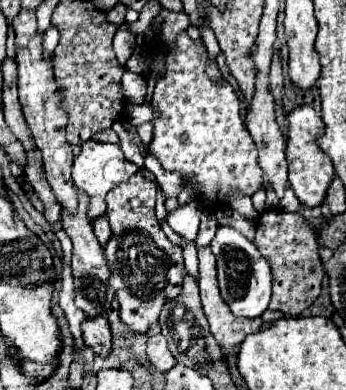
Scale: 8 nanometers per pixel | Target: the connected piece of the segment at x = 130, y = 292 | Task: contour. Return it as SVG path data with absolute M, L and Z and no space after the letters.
M138 170L128 182L116 186L106 196L106 216L112 228L112 236L104 246L104 254L112 270L110 288L114 288L120 304L120 320L128 330L138 334L146 334L158 320L164 304L172 302L182 292L186 274L182 248L174 246L166 238L156 220L156 192L158 184Z

